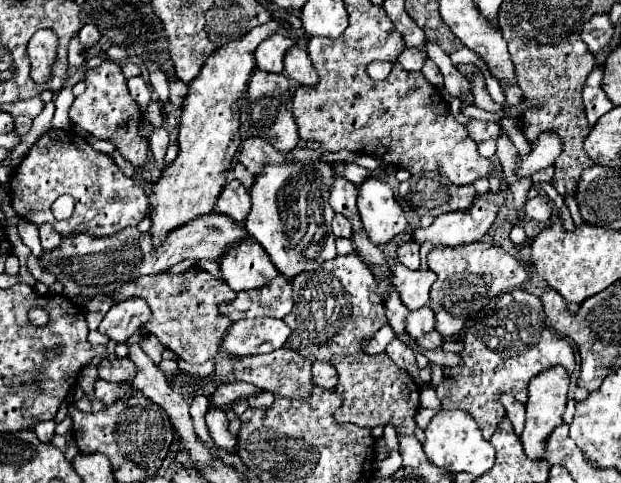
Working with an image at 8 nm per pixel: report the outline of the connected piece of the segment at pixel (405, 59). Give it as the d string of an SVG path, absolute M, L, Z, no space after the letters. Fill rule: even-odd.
M411 47L399 55L399 65L407 71L421 71L425 59L427 59L425 51L419 51L419 47Z

